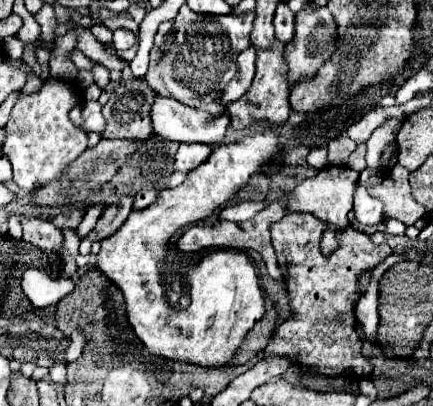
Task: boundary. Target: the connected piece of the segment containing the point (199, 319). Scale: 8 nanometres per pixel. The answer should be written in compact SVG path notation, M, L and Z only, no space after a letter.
M267 128L263 134L253 132L251 136L245 136L237 144L227 144L227 146L215 146L211 152L211 158L203 162L203 166L197 166L195 170L189 172L187 180L177 186L177 188L167 188L157 194L157 200L145 208L145 210L133 210L129 220L107 240L101 242L101 252L97 254L97 270L107 276L107 280L117 286L123 292L125 298L125 312L127 320L137 334L137 338L143 342L143 346L157 356L177 360L177 362L187 362L203 368L221 368L225 364L231 364L233 354L239 350L241 342L245 340L247 332L255 326L255 322L261 320L265 314L265 298L259 286L259 276L255 272L255 266L251 260L239 252L239 250L211 250L201 256L201 260L193 266L185 268L185 284L189 288L191 296L191 306L185 310L175 310L169 306L161 282L161 270L157 264L167 258L169 250L169 240L171 236L187 226L195 224L199 220L207 220L215 210L221 210L227 206L227 202L247 184L249 176L257 172L271 156L275 156L285 140L277 138L277 132L273 128Z

